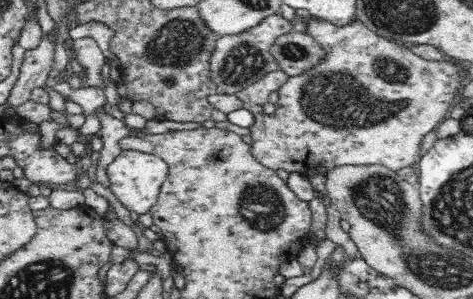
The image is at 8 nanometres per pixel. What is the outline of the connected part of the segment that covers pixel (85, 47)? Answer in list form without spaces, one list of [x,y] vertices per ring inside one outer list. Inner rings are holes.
[[[79,38],[73,40],[73,58],[75,58],[86,71],[86,86],[97,86],[105,90],[105,78],[101,75],[101,67],[105,64],[106,58],[100,46],[93,38]]]

